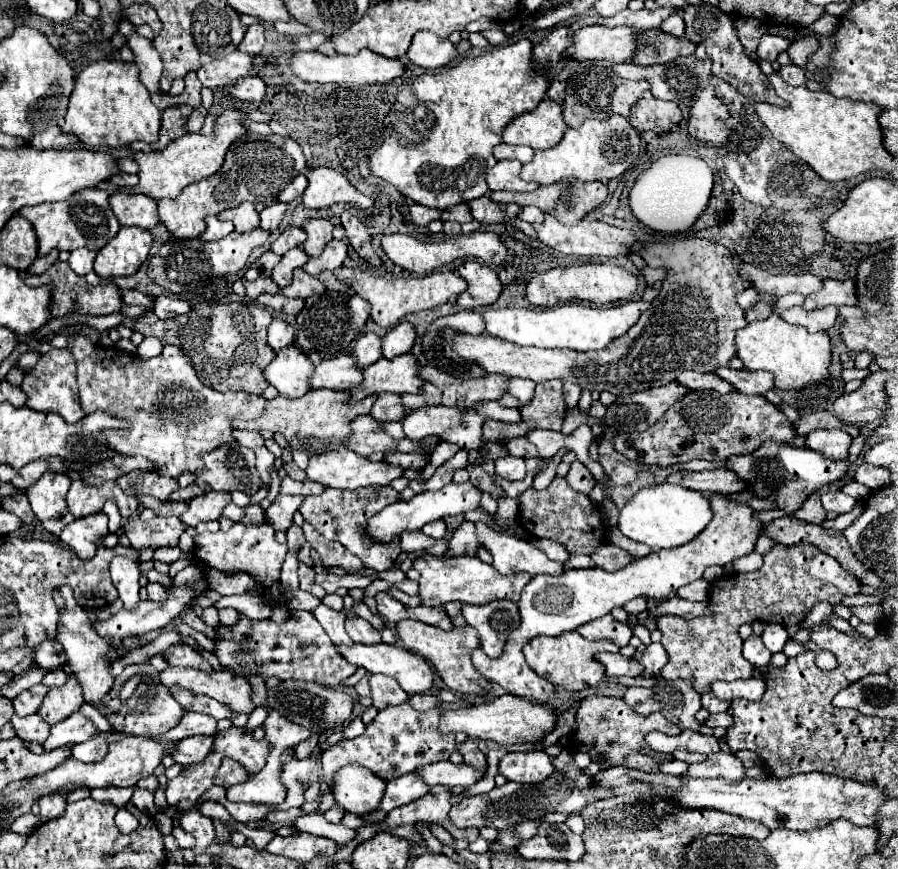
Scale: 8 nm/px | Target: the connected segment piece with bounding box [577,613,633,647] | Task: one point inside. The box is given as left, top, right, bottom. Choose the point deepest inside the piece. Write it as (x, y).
(606, 627)

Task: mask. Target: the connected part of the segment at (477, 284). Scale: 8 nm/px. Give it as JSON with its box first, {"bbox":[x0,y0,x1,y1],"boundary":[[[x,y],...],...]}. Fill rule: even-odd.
{"bbox":[457,261,503,309],"boundary":[[[467,261],[457,271],[469,285],[467,291],[463,291],[457,297],[457,303],[463,309],[489,307],[499,299],[499,295],[503,291],[503,285],[501,285],[497,273],[491,271],[487,265],[481,265],[477,261]]]}

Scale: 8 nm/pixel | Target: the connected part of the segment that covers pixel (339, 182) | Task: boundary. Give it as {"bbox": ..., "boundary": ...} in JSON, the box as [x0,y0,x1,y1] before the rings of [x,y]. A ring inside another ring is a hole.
{"bbox":[303,167,373,209],"boundary":[[[317,167],[307,173],[309,185],[303,193],[303,205],[307,209],[321,209],[333,203],[353,203],[361,209],[373,207],[373,199],[361,195],[339,171]]]}

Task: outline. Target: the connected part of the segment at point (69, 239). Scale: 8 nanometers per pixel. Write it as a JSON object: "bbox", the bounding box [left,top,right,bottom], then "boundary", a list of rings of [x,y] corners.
{"bbox":[19,189,119,255],"boundary":[[[83,189],[61,203],[41,203],[33,207],[23,207],[19,209],[19,215],[33,223],[39,241],[39,255],[49,253],[53,247],[59,251],[73,251],[79,247],[99,251],[119,231],[119,221],[115,219],[107,197],[109,193],[101,189]]]}

